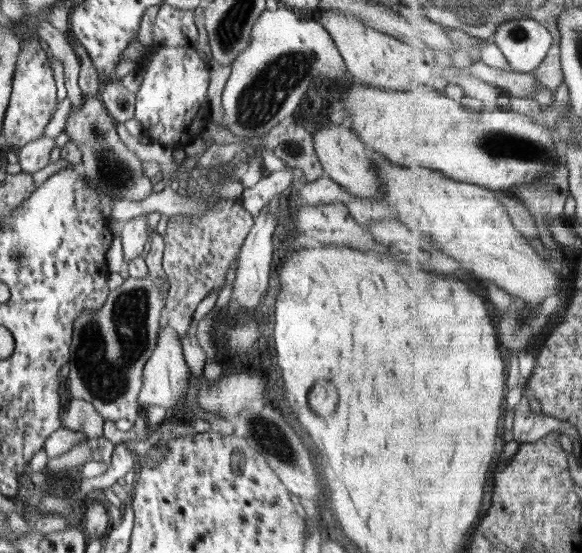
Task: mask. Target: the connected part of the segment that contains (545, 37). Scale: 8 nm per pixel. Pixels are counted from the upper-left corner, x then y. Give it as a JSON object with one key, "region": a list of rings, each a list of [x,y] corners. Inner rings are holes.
{"region":[[[536,18],[515,19],[503,23],[495,36],[495,42],[505,51],[515,71],[535,72],[550,57],[553,46],[560,41],[557,35]]]}

